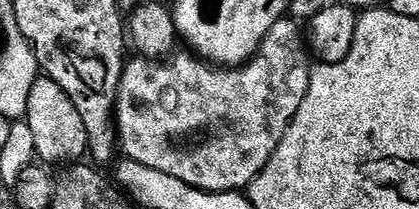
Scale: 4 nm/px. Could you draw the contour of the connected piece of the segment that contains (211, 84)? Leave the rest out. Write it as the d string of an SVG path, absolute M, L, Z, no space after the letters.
M283 16L279 22L272 24L268 36L260 44L260 48L254 53L254 57L242 66L223 68L213 65L193 53L175 53L165 60L151 60L141 56L127 61L122 68L122 79L118 85L118 105L116 107L116 142L127 159L138 162L144 168L156 168L156 172L165 172L167 176L176 176L176 180L184 180L192 188L200 188L208 193L228 192L229 190L245 191L250 181L258 175L263 168L270 163L270 157L276 152L284 132L290 126L290 121L300 112L300 104L304 104L304 96L308 96L308 84L310 83L310 71L312 58L308 53L304 30L299 23L289 16Z

